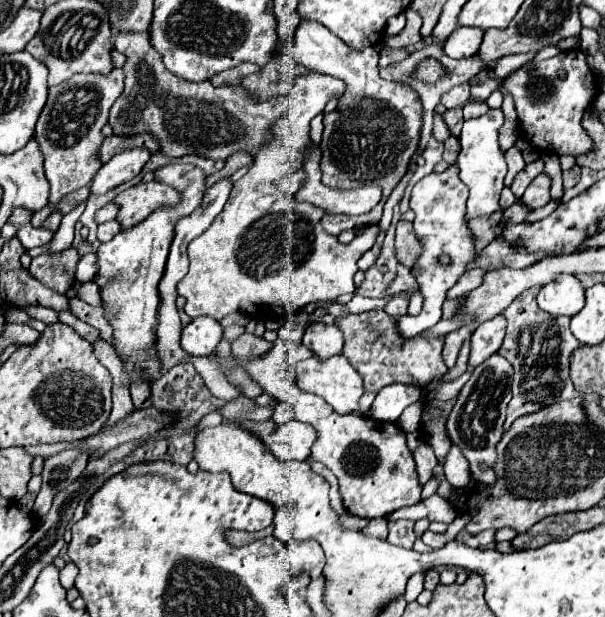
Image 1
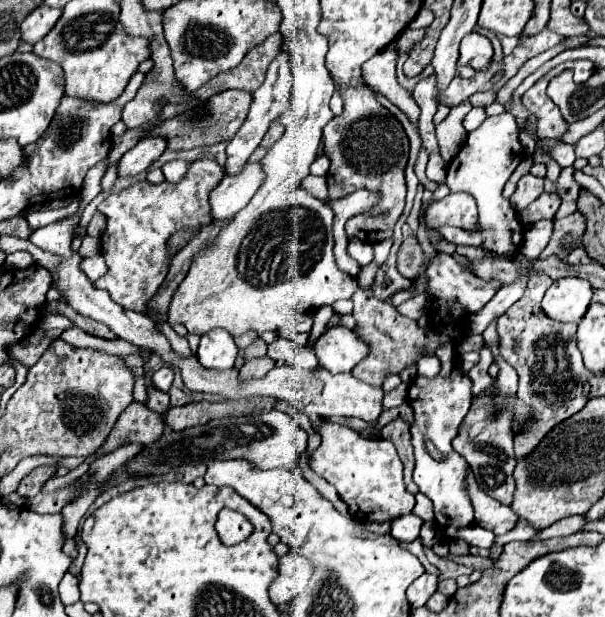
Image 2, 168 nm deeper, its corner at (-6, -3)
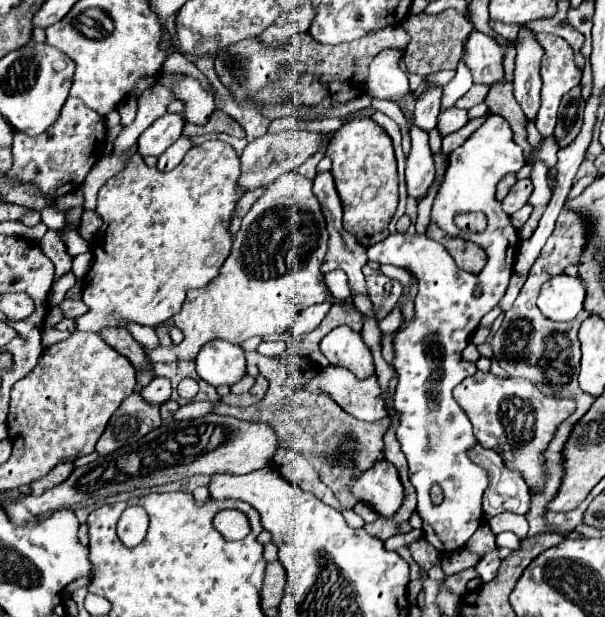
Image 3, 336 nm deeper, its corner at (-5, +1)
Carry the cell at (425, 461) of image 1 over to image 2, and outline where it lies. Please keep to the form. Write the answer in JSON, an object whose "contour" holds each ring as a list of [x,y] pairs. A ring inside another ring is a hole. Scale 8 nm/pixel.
{"contour":[[[417,494],[415,498],[417,498],[417,504],[415,504],[415,508],[413,508],[413,514],[419,516],[423,522],[431,522],[431,520],[433,520],[433,504],[431,504],[429,498],[423,496],[423,494]]]}

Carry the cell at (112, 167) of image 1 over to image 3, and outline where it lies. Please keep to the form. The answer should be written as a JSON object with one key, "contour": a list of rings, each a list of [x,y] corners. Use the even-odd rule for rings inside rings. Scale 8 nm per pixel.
{"contour":[[[164,114],[150,128],[142,132],[136,144],[136,152],[142,158],[160,156],[170,144],[174,144],[180,138],[182,126],[184,126],[182,114]]]}

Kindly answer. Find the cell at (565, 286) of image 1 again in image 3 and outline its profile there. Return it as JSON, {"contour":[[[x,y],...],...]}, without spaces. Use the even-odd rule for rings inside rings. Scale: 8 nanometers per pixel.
{"contour":[[[560,274],[542,286],[538,308],[544,316],[556,322],[570,322],[584,310],[584,282],[578,276]]]}

